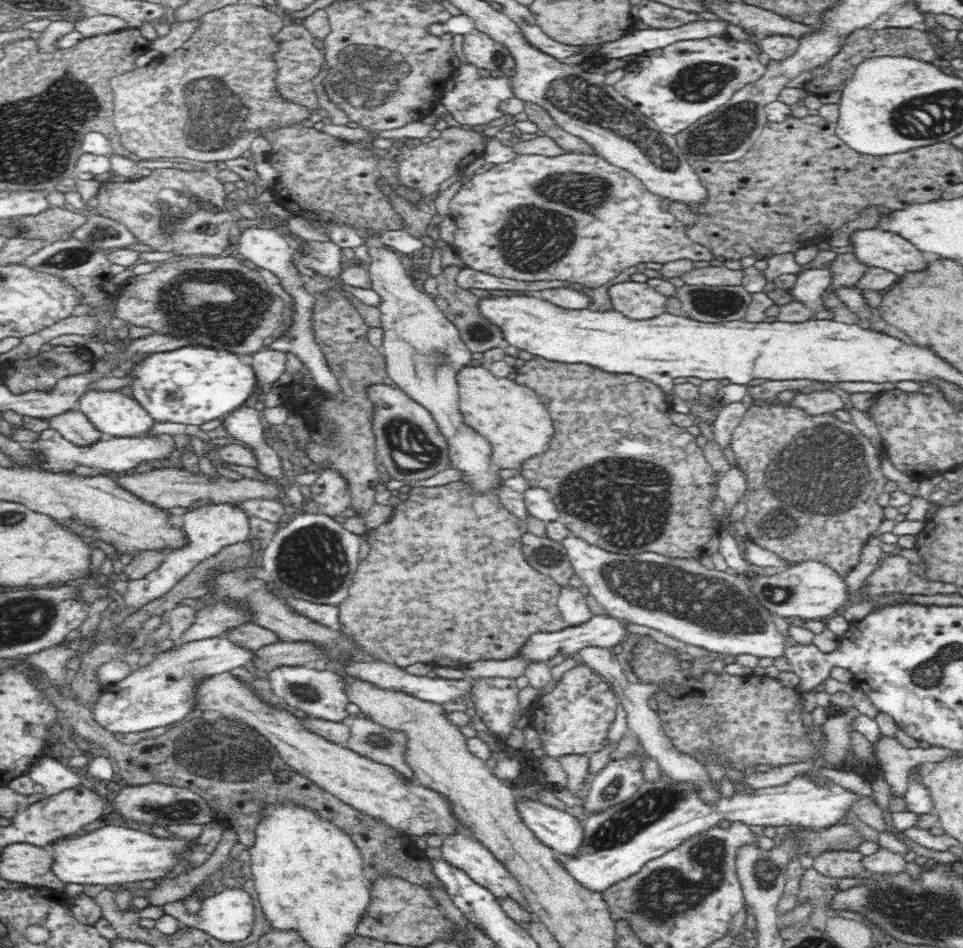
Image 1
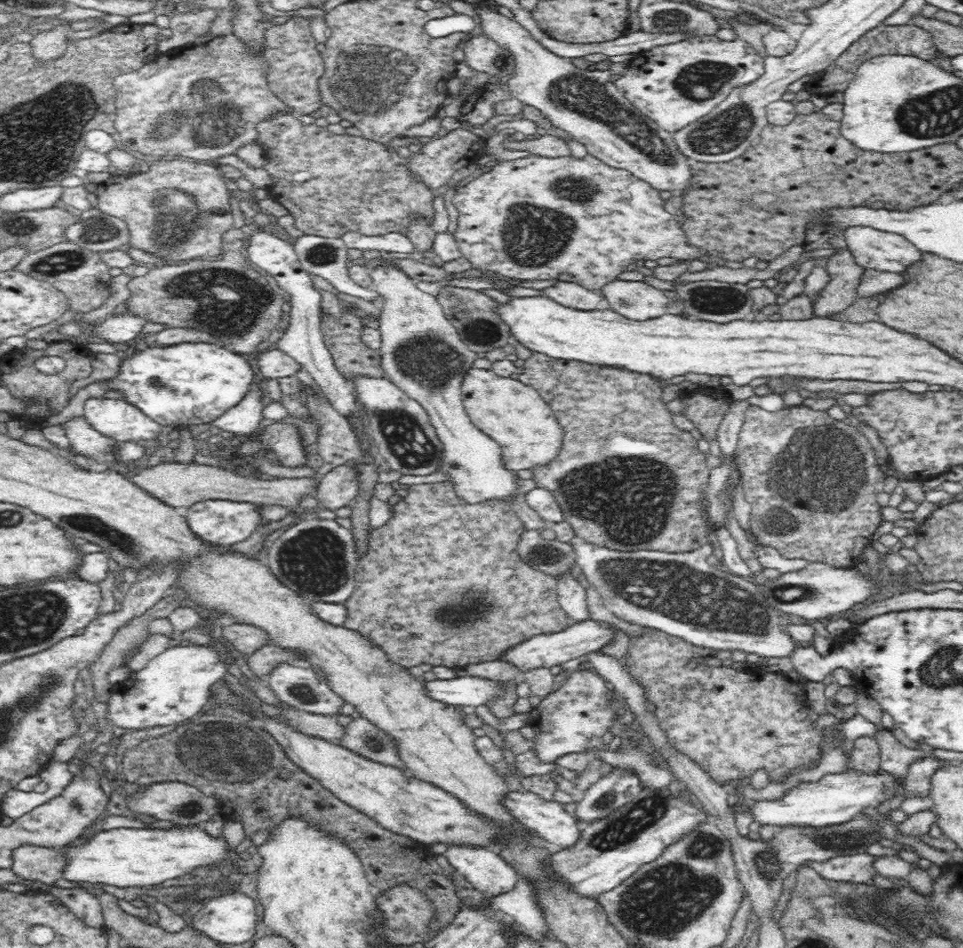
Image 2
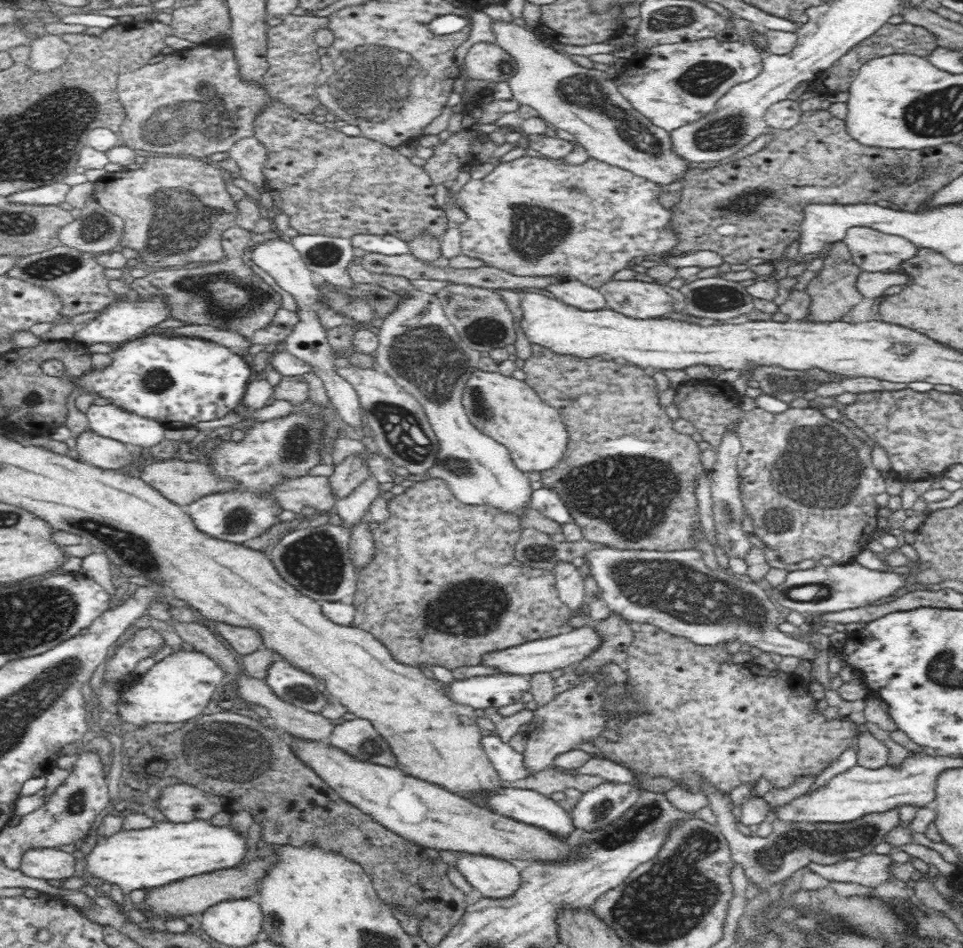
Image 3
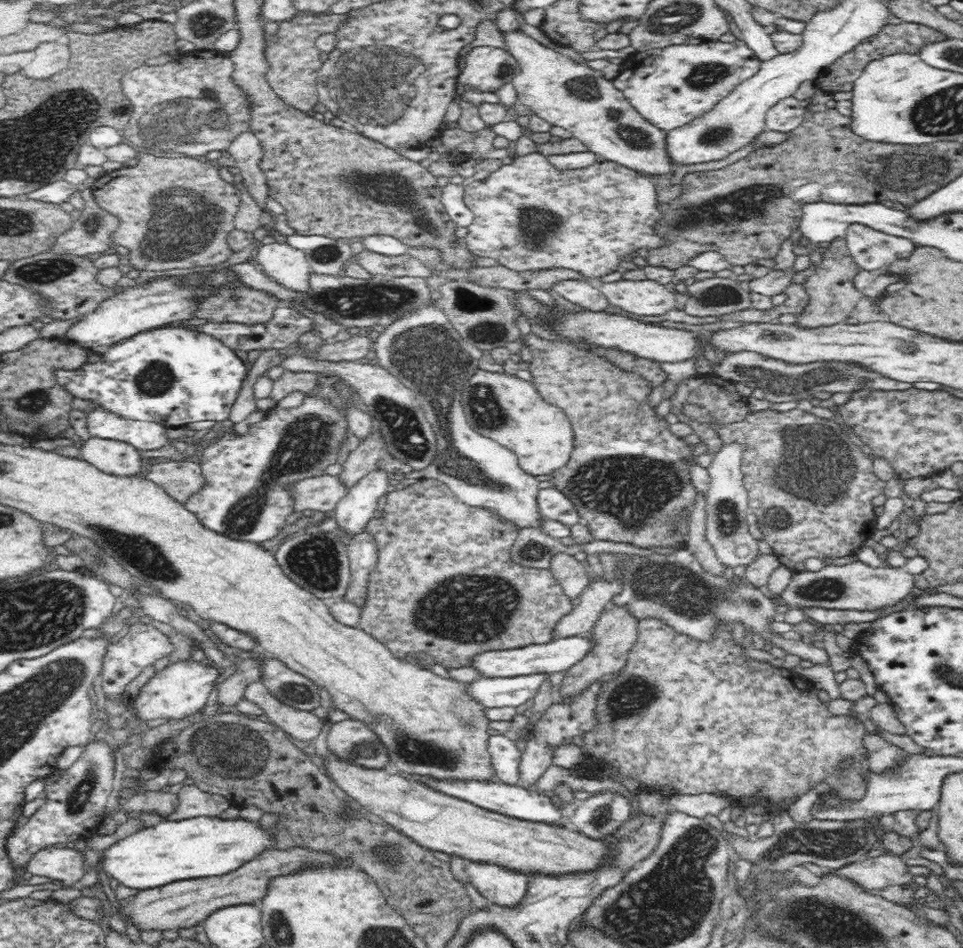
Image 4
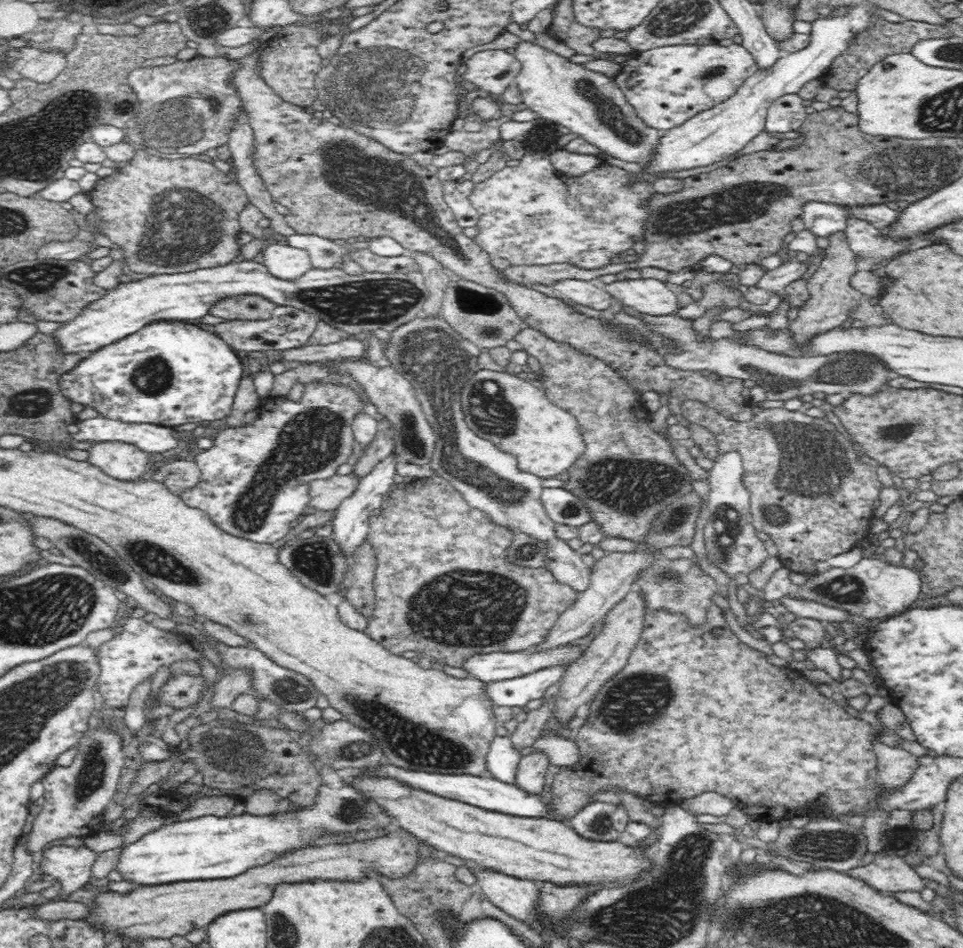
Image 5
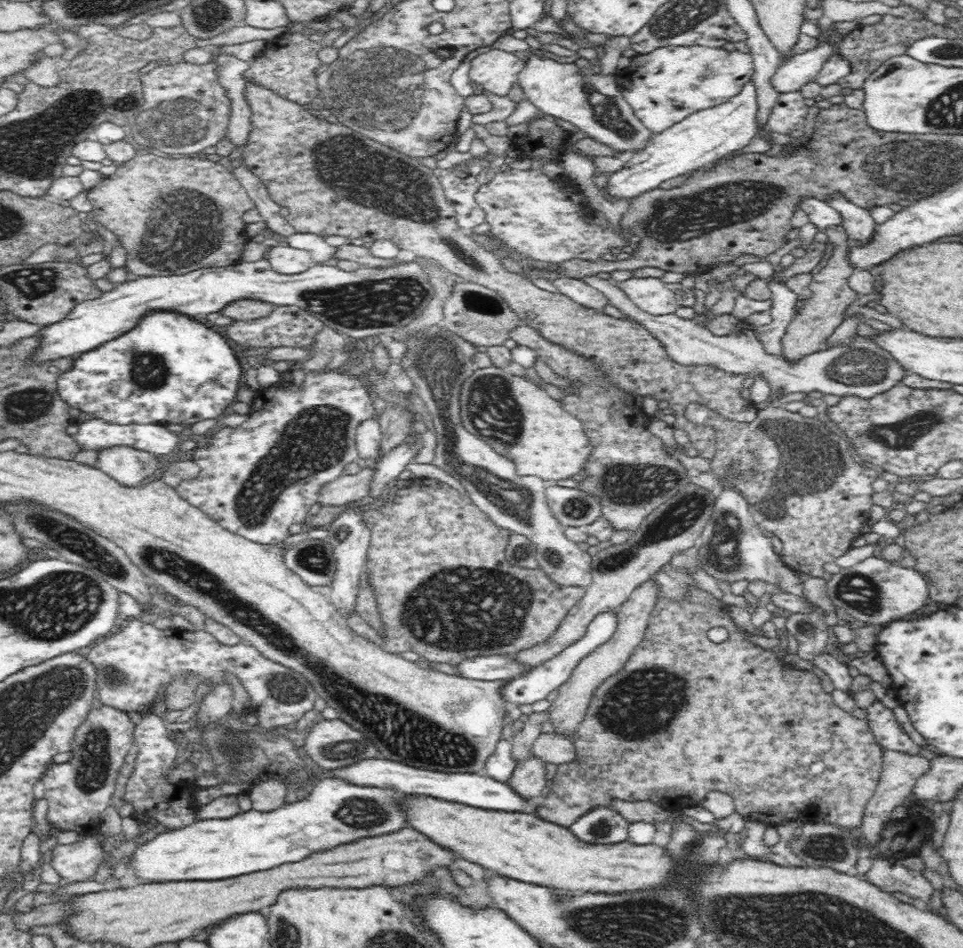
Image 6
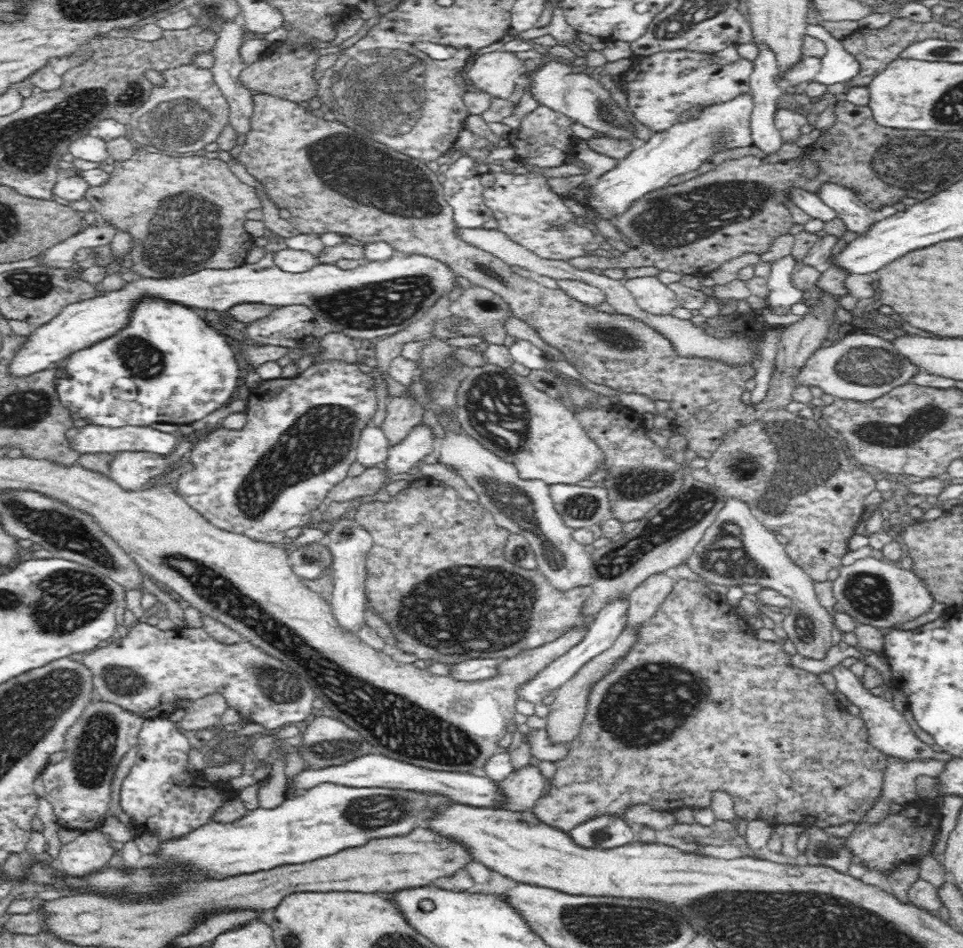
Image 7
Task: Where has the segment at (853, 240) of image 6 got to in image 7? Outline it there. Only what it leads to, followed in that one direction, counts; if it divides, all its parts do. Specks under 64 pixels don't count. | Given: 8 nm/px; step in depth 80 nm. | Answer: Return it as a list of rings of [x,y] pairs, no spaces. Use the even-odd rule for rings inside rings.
[[[824,182],[818,191],[822,202],[837,212],[850,232],[866,234],[872,223],[879,219],[879,212],[869,208],[868,204],[862,204],[851,189],[838,183]]]

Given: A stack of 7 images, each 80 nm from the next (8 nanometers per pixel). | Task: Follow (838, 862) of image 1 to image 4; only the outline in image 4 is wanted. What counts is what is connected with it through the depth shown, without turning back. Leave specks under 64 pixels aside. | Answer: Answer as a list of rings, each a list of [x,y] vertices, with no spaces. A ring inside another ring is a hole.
[[[886,853],[860,862],[852,862],[840,868],[829,869],[812,863],[802,864],[811,873],[819,877],[835,874],[840,878],[851,880],[864,890],[883,889],[888,886],[902,886],[912,881],[912,874],[900,856]]]

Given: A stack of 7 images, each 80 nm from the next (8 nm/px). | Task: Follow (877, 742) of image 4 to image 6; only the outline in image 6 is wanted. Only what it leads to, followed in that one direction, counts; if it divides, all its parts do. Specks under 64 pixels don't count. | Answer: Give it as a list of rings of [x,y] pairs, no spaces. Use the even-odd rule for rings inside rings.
[[[883,749],[883,767],[872,798],[866,803],[861,832],[868,843],[876,843],[881,838],[884,829],[892,820],[892,810],[896,806],[913,807],[913,788],[916,781],[924,776],[931,767],[931,760],[922,755],[908,755]]]

